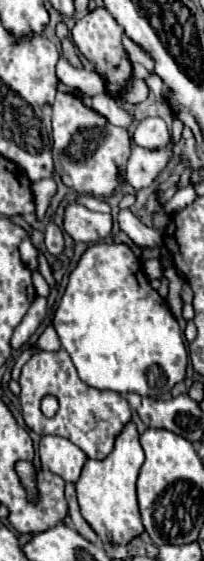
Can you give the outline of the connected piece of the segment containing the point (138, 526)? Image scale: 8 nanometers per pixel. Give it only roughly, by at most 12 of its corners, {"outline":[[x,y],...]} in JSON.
{"outline":[[134,422],[106,460],[88,460],[76,496],[102,542],[144,532]]}

